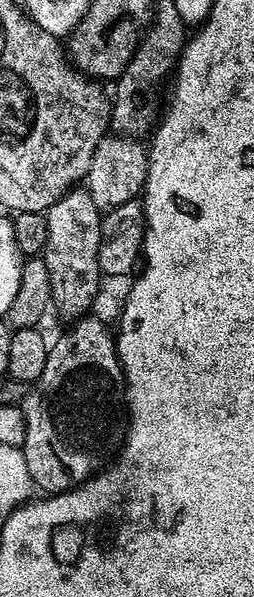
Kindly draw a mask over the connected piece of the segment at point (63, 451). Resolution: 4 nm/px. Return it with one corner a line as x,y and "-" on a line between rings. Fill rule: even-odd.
80,317
70,324
71,327
56,343
50,344
47,360
45,361
45,369
41,369
41,377
37,377
35,382
30,384
30,391
21,402
23,408
23,416
25,417
25,441
21,448
25,457
25,465
27,472
31,478
32,484
36,488
39,487
40,492
46,493
48,496
60,495
62,491
70,491
73,487
78,487
80,483
91,478
96,471
100,470
101,463
99,458
103,455
103,450
107,447
107,442
111,439
111,434
115,431
115,418
121,415
121,403
119,407
119,387
121,388
120,380
117,378
117,372
120,370
119,355
115,352
115,341
112,332
107,332
107,327
99,319
91,319
92,317

